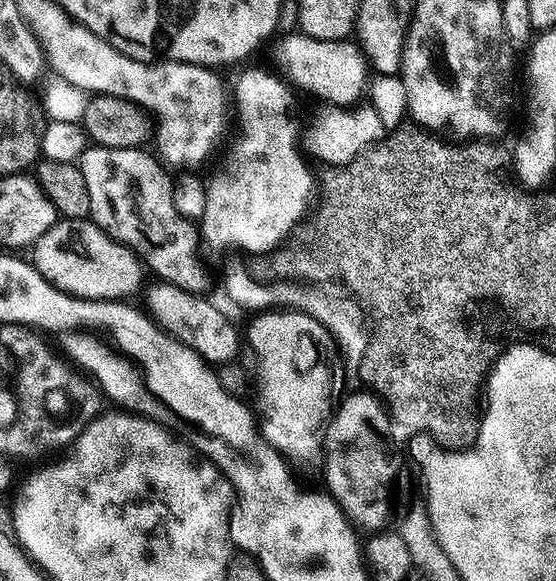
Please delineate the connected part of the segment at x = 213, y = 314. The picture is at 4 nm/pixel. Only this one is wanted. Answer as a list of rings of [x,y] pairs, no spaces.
[[[160,281],[156,285],[157,287],[147,288],[149,291],[146,311],[163,330],[173,339],[179,339],[186,346],[194,348],[207,363],[225,365],[237,358],[240,343],[242,347],[241,332],[239,335],[235,325],[210,300],[199,299],[198,296],[191,295],[191,290],[170,282]]]

